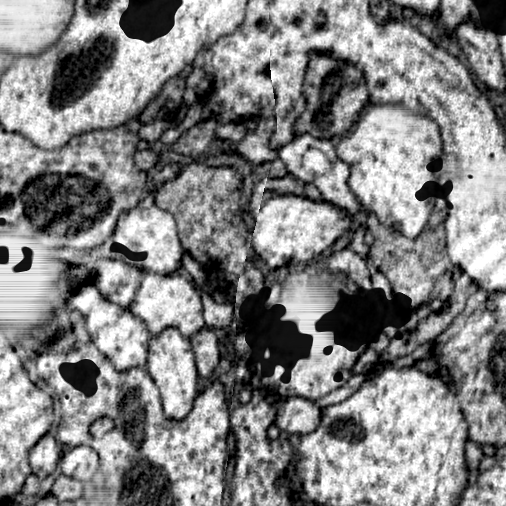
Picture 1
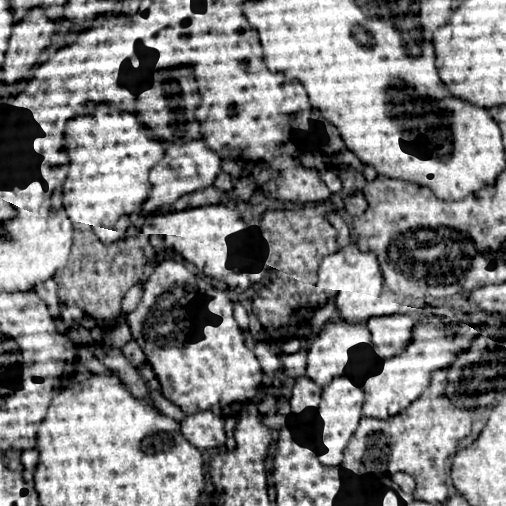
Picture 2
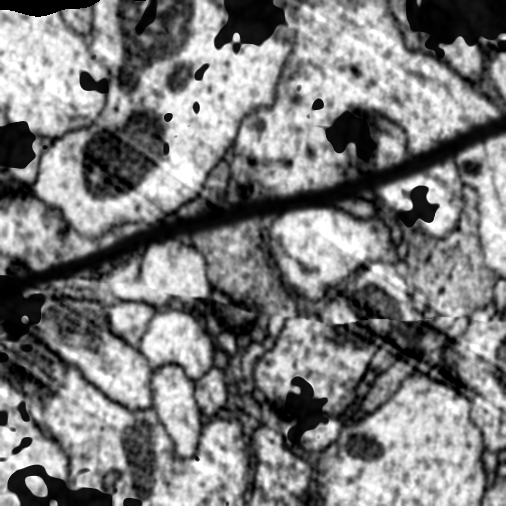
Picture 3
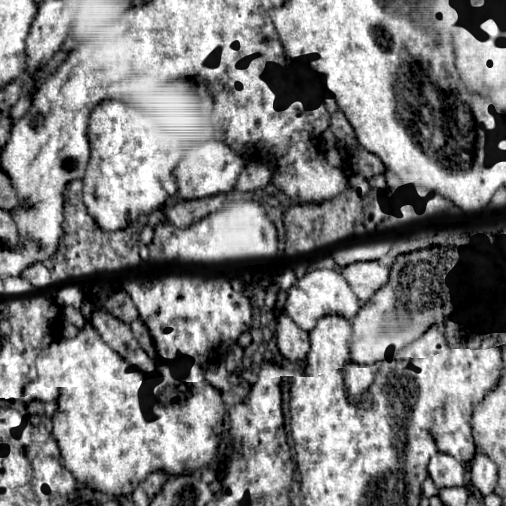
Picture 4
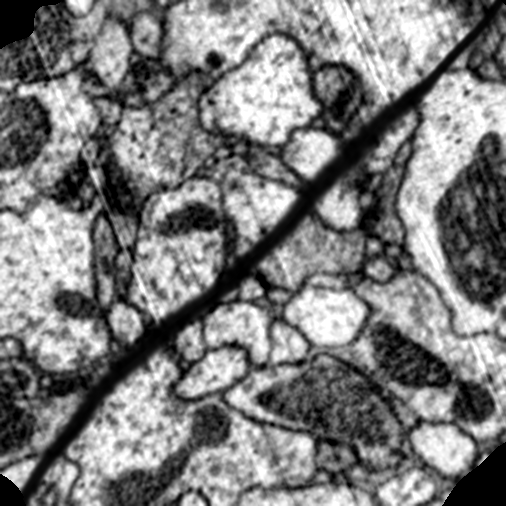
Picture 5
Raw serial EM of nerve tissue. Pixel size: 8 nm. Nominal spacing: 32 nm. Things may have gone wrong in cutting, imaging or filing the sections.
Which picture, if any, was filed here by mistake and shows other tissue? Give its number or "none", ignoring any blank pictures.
none

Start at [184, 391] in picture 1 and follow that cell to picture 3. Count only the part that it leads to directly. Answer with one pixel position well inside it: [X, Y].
[172, 392]

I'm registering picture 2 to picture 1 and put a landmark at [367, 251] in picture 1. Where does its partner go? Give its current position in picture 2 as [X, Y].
[149, 263]

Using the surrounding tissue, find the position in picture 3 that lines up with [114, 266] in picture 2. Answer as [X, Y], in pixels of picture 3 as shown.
[436, 266]

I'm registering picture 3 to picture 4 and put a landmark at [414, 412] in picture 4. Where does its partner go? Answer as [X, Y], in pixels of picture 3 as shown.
[126, 458]

